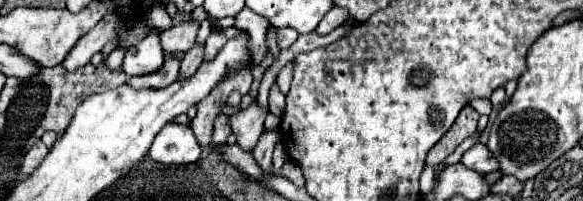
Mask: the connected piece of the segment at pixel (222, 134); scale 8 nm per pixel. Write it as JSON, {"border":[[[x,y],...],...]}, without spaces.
{"border":[[[220,115],[216,119],[216,125],[214,125],[214,143],[218,145],[224,145],[228,141],[228,135],[232,133],[232,127],[230,127],[230,117],[228,115]]]}

